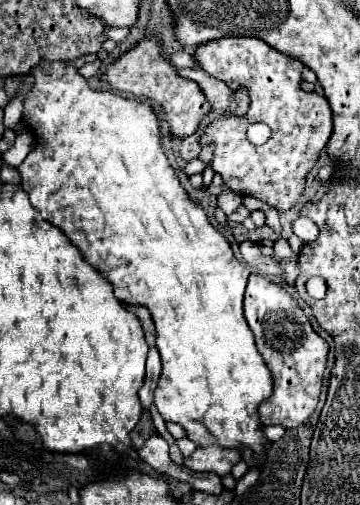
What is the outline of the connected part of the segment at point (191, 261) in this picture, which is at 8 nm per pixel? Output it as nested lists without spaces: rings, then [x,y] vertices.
[[[44,59],[42,63],[38,63],[38,67],[32,67],[32,71],[28,75],[34,77],[34,83],[32,83],[30,91],[24,95],[22,121],[26,123],[26,127],[30,131],[34,131],[38,145],[22,161],[22,165],[18,167],[18,173],[22,177],[22,189],[28,193],[30,203],[40,211],[40,215],[46,221],[50,221],[52,225],[56,225],[58,229],[62,229],[70,237],[70,241],[80,249],[80,253],[84,255],[84,259],[92,267],[96,267],[102,275],[106,275],[106,279],[116,287],[114,293],[120,301],[132,303],[132,305],[146,305],[150,309],[154,325],[156,325],[156,347],[158,347],[160,357],[162,357],[162,375],[160,375],[158,387],[154,391],[154,401],[156,401],[156,407],[158,407],[162,419],[180,423],[186,429],[188,437],[194,439],[202,447],[220,445],[220,447],[236,447],[238,449],[238,445],[244,443],[244,445],[252,447],[252,451],[256,455],[256,463],[260,463],[264,459],[264,449],[266,449],[264,445],[268,441],[258,431],[258,427],[262,423],[258,419],[256,409],[266,399],[266,395],[272,393],[272,375],[270,375],[264,359],[256,351],[254,335],[252,335],[252,331],[244,319],[244,313],[242,313],[242,299],[244,299],[246,281],[250,277],[250,269],[234,257],[230,241],[216,227],[212,227],[204,207],[198,201],[194,201],[188,195],[188,191],[182,187],[182,183],[178,179],[178,171],[168,163],[168,157],[162,149],[162,141],[160,141],[162,131],[160,131],[160,121],[158,121],[156,111],[146,101],[142,103],[136,99],[120,97],[112,91],[92,89],[90,83],[78,73],[78,69],[72,67],[72,63],[62,63],[62,61],[50,63]]]

